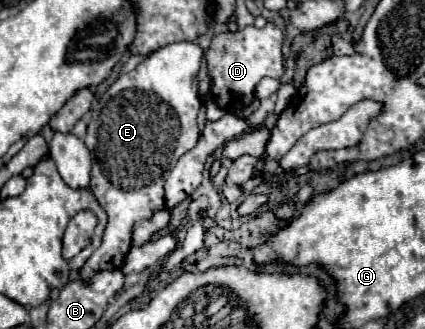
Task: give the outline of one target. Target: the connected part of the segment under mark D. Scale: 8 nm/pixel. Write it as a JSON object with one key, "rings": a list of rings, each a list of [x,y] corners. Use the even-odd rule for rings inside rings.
{"rings":[[[266,23],[264,29],[246,27],[236,33],[220,33],[212,39],[206,51],[208,73],[212,77],[212,95],[218,105],[230,113],[246,107],[254,99],[254,87],[262,77],[282,77],[284,75],[284,55],[282,55],[284,33],[274,25]]]}

